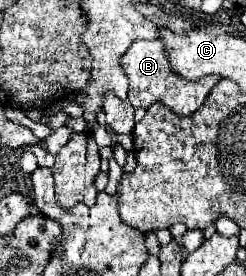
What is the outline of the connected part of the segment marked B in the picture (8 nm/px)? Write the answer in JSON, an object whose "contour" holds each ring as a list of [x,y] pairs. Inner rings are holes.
{"contour":[[[135,40],[129,46],[129,50],[123,54],[121,68],[129,78],[131,106],[149,108],[153,102],[163,102],[175,114],[181,114],[181,116],[193,114],[203,104],[207,94],[213,90],[213,86],[221,80],[219,76],[207,76],[207,78],[191,82],[191,80],[185,80],[183,76],[177,76],[177,72],[169,68],[169,54],[165,52],[165,46],[161,44],[161,40]]]}

